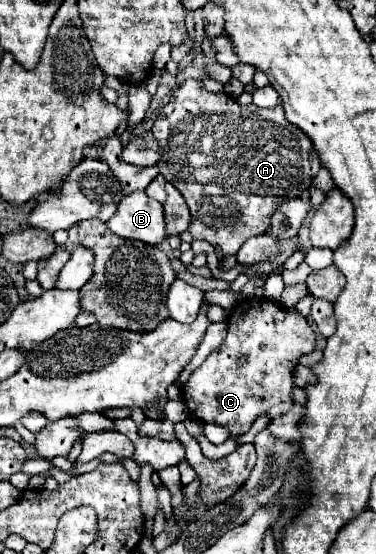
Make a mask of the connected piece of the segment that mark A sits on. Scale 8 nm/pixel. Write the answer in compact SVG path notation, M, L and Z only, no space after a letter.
M188 80L174 90L172 100L154 120L152 134L160 144L160 172L174 184L174 188L178 188L190 208L192 222L188 232L192 238L220 246L224 256L236 254L250 236L264 234L276 206L298 198L308 190L312 178L320 170L320 158L312 140L298 130L298 126L286 122L280 104L274 108L258 108L256 104L240 106L236 98L226 92L204 90L198 80Z

